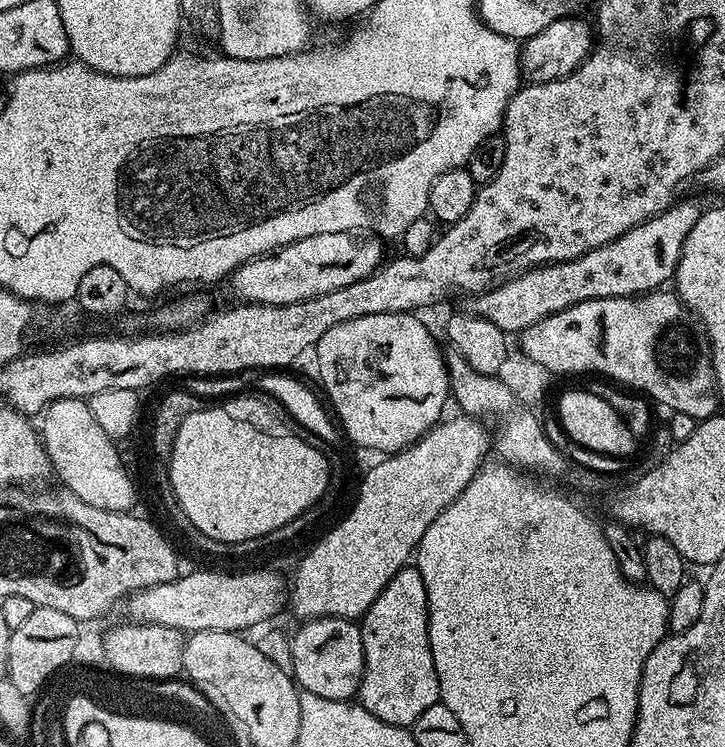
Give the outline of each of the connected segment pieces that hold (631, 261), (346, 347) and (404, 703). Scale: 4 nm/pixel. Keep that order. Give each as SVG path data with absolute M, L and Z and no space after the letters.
M696 200L673 203L660 215L637 228L631 228L614 242L598 246L573 260L557 264L542 264L510 280L497 284L486 292L471 297L470 312L498 326L505 334L519 334L558 310L566 310L578 302L598 298L638 296L663 289L673 279L686 238L698 222L702 205Z
M395 312L394 314L366 314L362 318L354 318L350 322L342 322L334 326L334 330L326 330L322 338L318 341L314 349L314 357L320 363L320 380L324 383L324 388L328 391L327 403L338 421L345 437L352 439L354 443L361 444L364 448L373 448L376 454L391 454L400 452L404 448L409 448L416 443L420 437L425 436L431 428L441 423L445 415L444 403L450 400L450 385L448 383L448 365L445 353L440 353L440 348L436 345L436 340L432 337L432 332L419 320L419 315L410 312Z
M405 566L401 572L394 574L394 578L390 578L386 590L382 590L378 598L374 598L374 604L370 606L370 610L366 610L359 626L364 651L364 673L358 702L363 708L370 710L374 718L382 718L382 722L390 722L397 728L408 728L418 718L418 714L440 703L438 670L434 670L434 658L430 650L426 586L422 582L422 574L415 566Z

